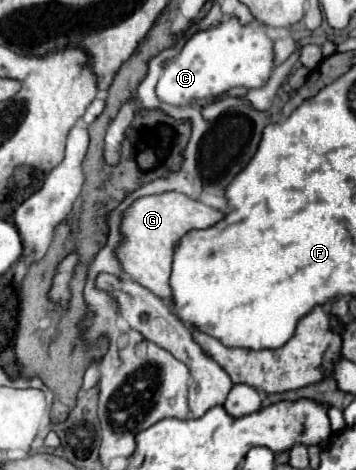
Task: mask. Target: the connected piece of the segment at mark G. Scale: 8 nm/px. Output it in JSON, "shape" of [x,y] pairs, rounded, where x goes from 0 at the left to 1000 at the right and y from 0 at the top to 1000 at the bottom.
{"shape":[[[455,409],[427,417],[399,417],[376,426],[343,455],[337,498],[343,511],[326,528],[343,579],[354,579],[376,600],[410,609],[466,647],[478,647],[478,540],[489,540],[489,515],[522,498],[522,489],[562,489],[596,481],[624,464],[624,451],[579,438],[562,426],[528,421],[506,409]]]}

